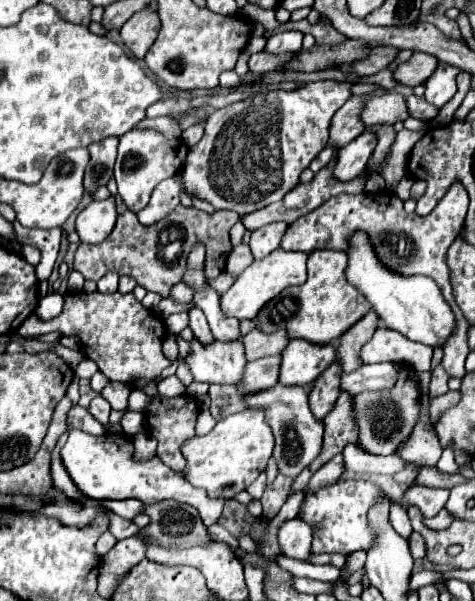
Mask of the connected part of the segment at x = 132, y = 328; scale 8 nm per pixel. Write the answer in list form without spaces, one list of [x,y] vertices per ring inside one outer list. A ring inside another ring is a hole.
[[[68,292],[66,304],[60,316],[52,320],[40,320],[36,314],[28,316],[24,324],[16,330],[22,336],[38,336],[46,332],[60,332],[62,336],[78,336],[82,352],[86,358],[94,360],[100,372],[120,384],[134,388],[144,388],[148,382],[156,380],[170,360],[162,354],[162,342],[168,334],[164,318],[142,306],[134,294],[102,294],[102,292]]]

